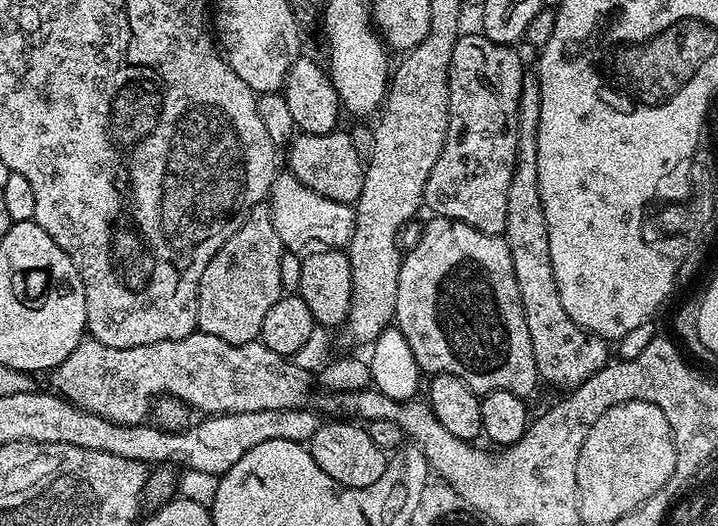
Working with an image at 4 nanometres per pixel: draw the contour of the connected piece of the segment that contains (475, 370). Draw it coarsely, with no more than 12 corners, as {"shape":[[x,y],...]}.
{"shape":[[444,216],[400,262],[421,373],[528,398],[530,330],[503,236]]}

